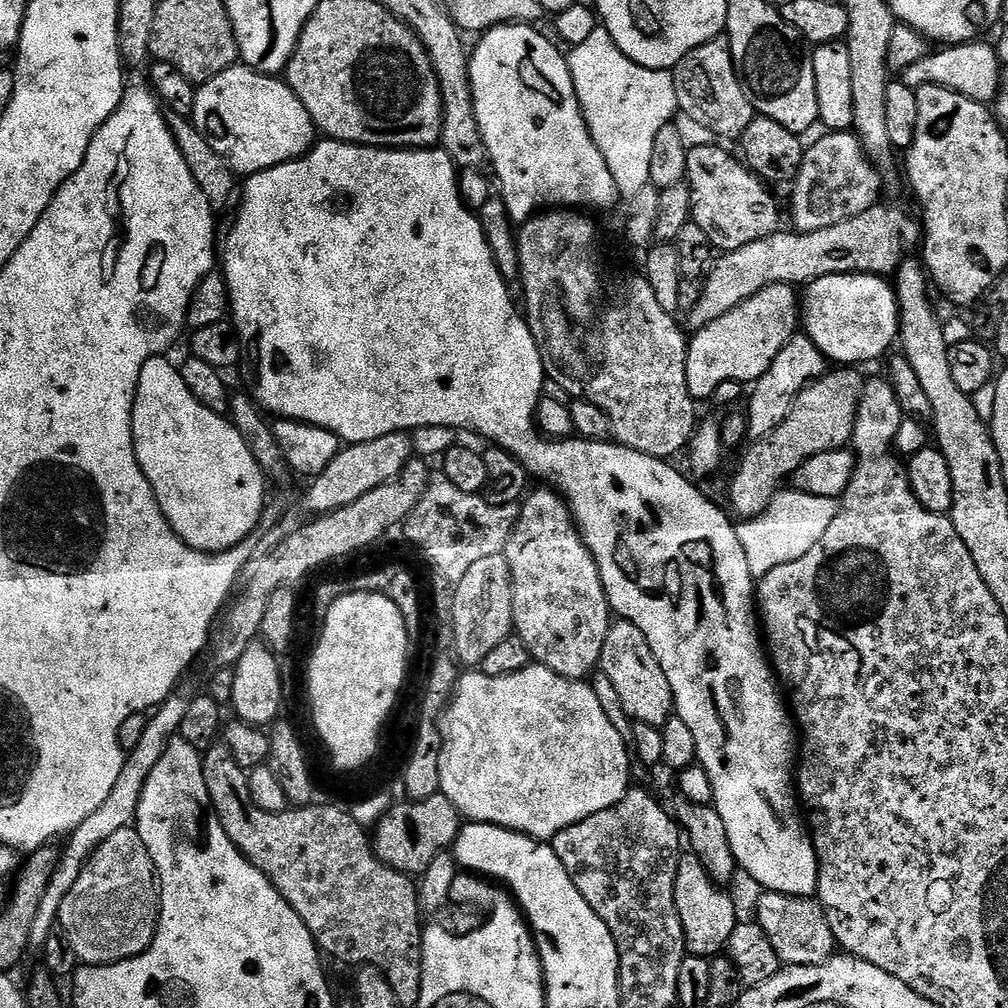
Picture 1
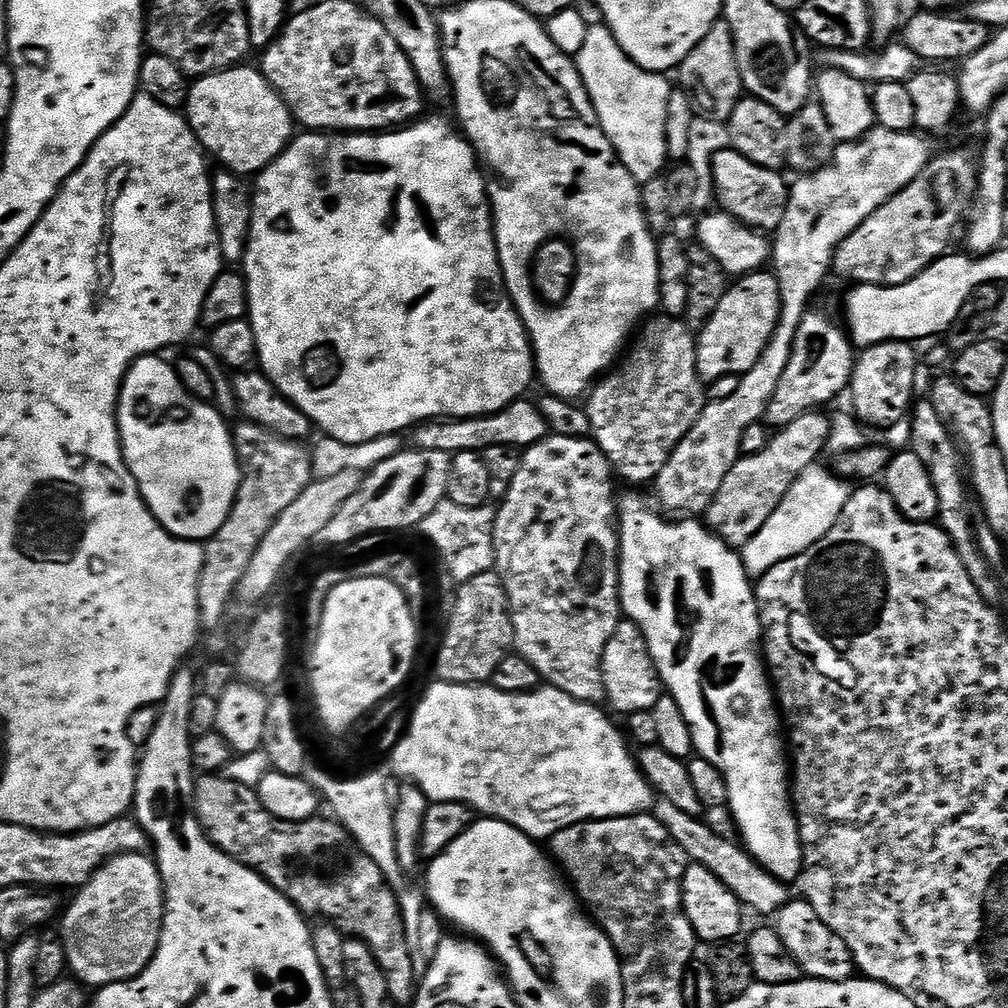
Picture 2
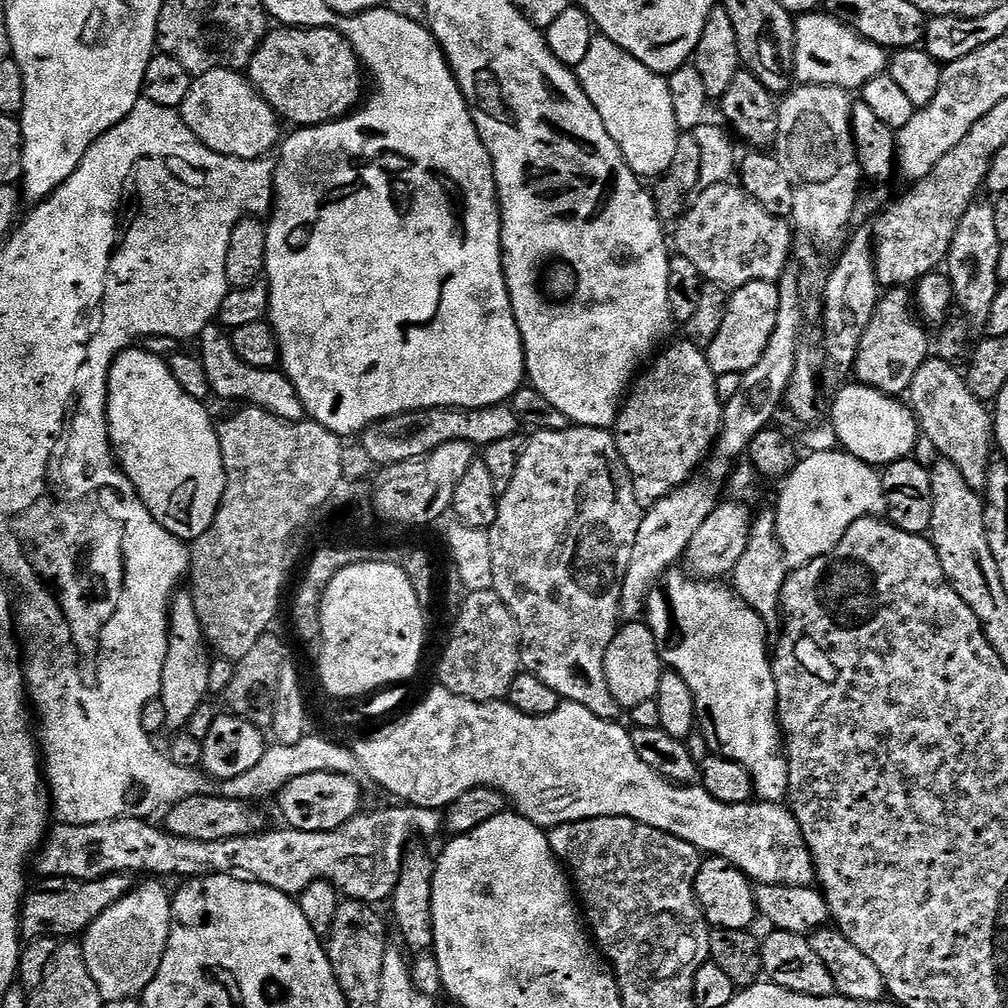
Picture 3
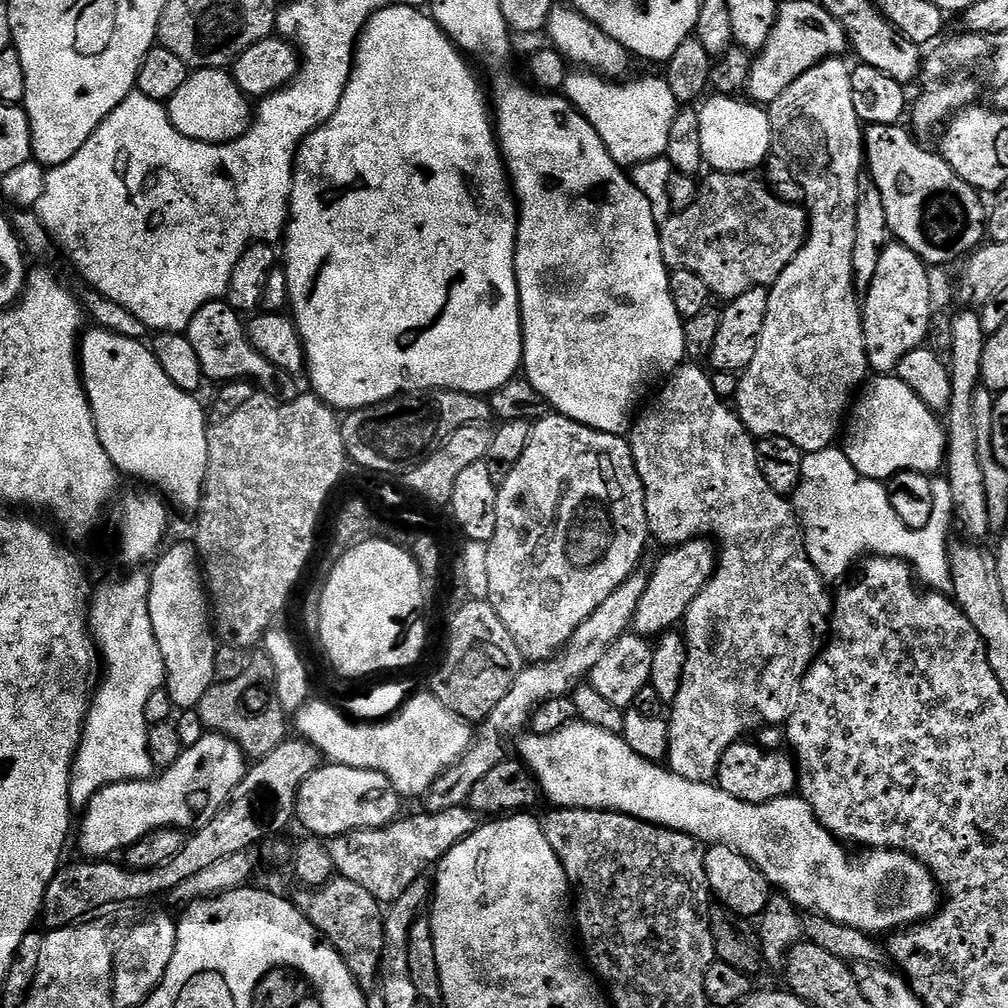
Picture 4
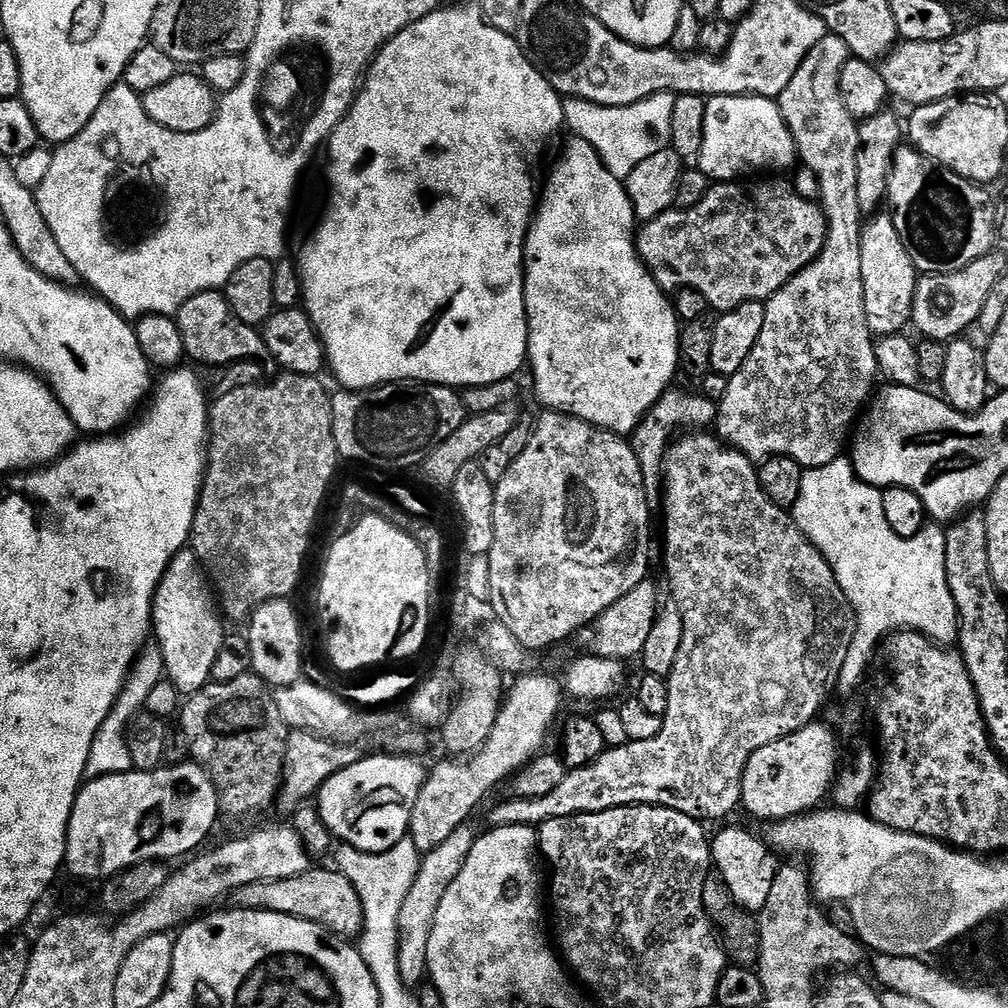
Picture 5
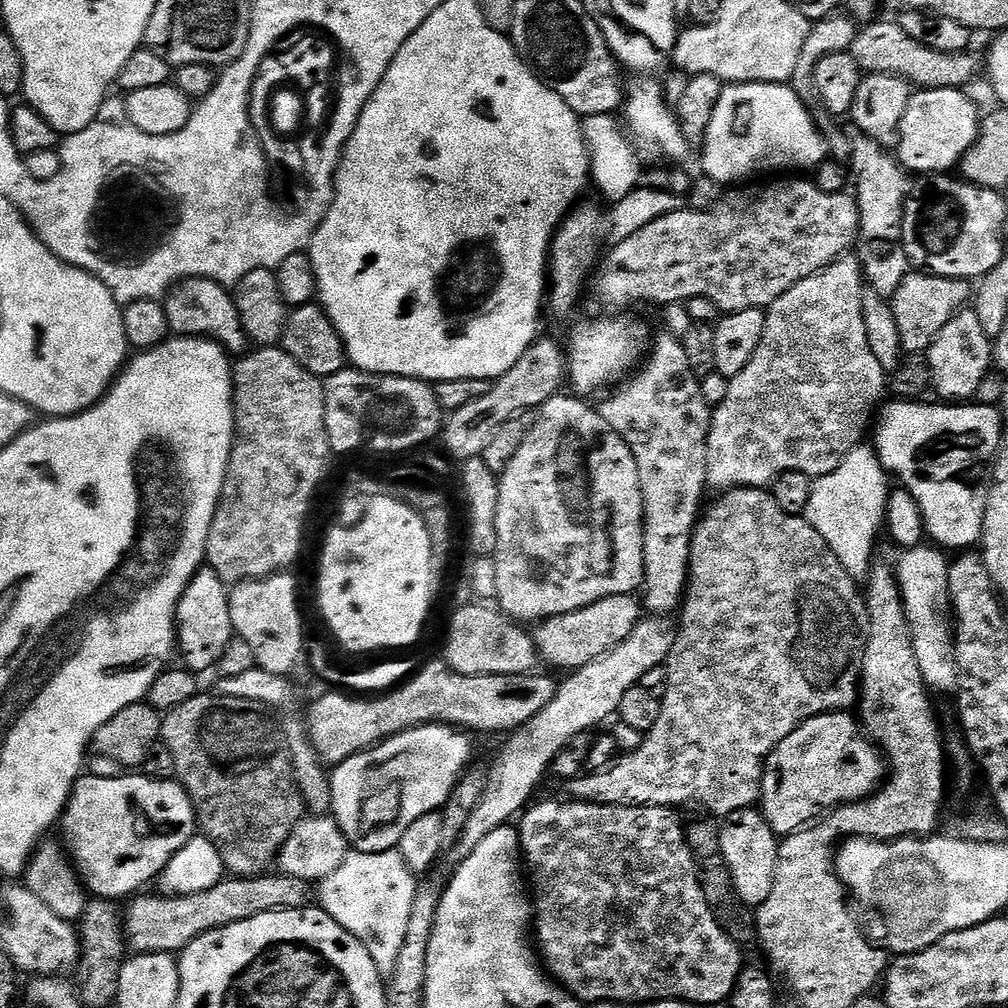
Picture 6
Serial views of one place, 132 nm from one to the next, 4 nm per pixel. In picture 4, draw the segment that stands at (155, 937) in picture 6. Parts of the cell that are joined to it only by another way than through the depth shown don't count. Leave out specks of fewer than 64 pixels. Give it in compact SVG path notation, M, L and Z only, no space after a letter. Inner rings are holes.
M334 878L329 884L324 884L315 890L300 890L300 893L294 896L294 903L297 910L320 931L321 937L327 943L336 947L338 954L346 962L350 974L356 979L360 989L366 994L375 993L380 979L380 963L382 962L382 950L384 949L385 909L380 901L374 898L374 894L362 890L362 886L358 886L358 882Z

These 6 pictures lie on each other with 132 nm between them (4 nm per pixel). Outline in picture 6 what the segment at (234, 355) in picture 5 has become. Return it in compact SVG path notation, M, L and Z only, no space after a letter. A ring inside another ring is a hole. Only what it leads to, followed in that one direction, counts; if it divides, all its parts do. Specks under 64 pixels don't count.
M190 276L187 280L174 284L168 295L163 297L162 303L168 327L176 336L200 336L203 340L213 340L229 354L249 351L250 341L242 326L242 318L238 318L238 306L233 293L216 280Z

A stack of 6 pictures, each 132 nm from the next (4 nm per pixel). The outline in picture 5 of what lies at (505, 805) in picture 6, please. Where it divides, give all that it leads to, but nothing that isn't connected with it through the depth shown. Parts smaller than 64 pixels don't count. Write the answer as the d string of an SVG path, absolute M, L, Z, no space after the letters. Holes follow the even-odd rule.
M471 823L458 826L442 846L434 846L434 850L423 853L418 878L414 878L414 886L410 886L410 894L406 894L402 902L402 911L398 914L398 970L402 973L402 982L410 989L419 989L427 981L424 979L428 972L430 976L434 918L438 918L438 906L442 906L442 898L446 898L450 882L462 874L462 866L466 866L466 858L470 858L470 850L478 835L477 829L472 827Z

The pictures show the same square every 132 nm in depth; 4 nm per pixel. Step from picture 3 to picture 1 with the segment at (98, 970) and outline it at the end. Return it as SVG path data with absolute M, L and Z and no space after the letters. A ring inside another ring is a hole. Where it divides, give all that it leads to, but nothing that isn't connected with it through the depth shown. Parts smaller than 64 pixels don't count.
M129 826L106 838L106 842L102 842L86 862L78 882L74 882L74 890L70 890L70 894L66 894L66 902L62 902L58 927L66 934L77 961L84 966L95 966L117 964L142 955L154 942L159 921L160 885L156 867L135 827Z

